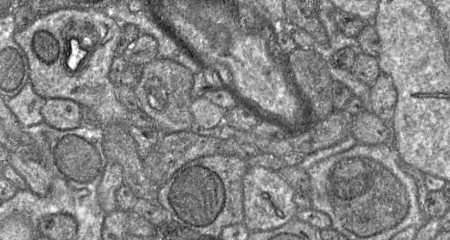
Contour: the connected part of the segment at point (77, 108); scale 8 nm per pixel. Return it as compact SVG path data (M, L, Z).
M46 99L41 113L45 123L59 130L70 130L82 125L81 106L70 99Z

